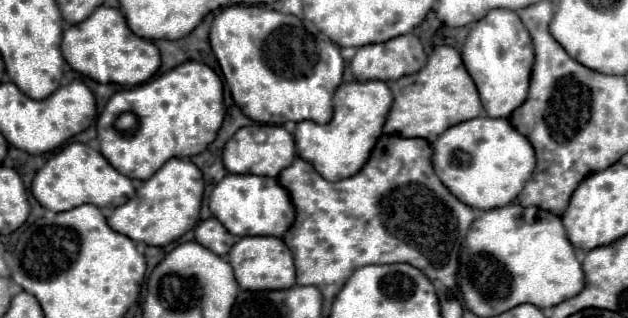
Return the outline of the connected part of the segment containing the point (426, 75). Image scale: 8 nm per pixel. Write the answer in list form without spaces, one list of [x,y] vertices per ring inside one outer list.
[[[435,46],[427,64],[417,74],[389,82],[389,88],[395,100],[383,126],[385,134],[425,138],[435,142],[437,136],[443,134],[449,126],[477,118],[483,112],[475,82],[469,78],[469,72],[461,62],[461,54],[451,46]]]

